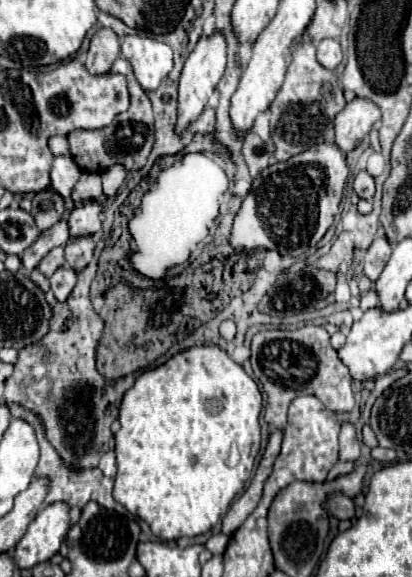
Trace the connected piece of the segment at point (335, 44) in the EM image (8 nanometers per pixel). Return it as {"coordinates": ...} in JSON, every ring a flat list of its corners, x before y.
{"coordinates":[[323,39,321,43,317,43,317,61,333,71,339,63,341,63,341,47,339,47,339,41,335,39]]}

